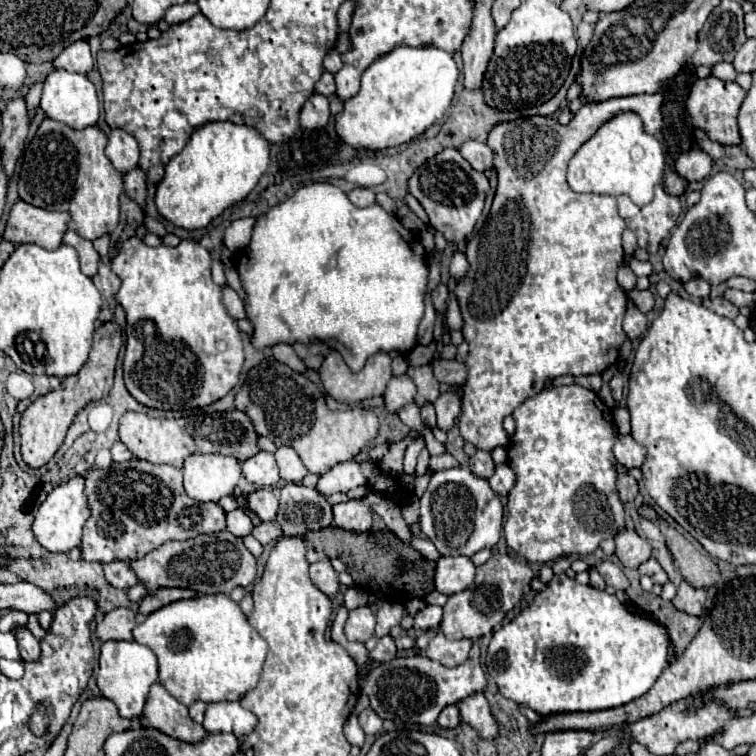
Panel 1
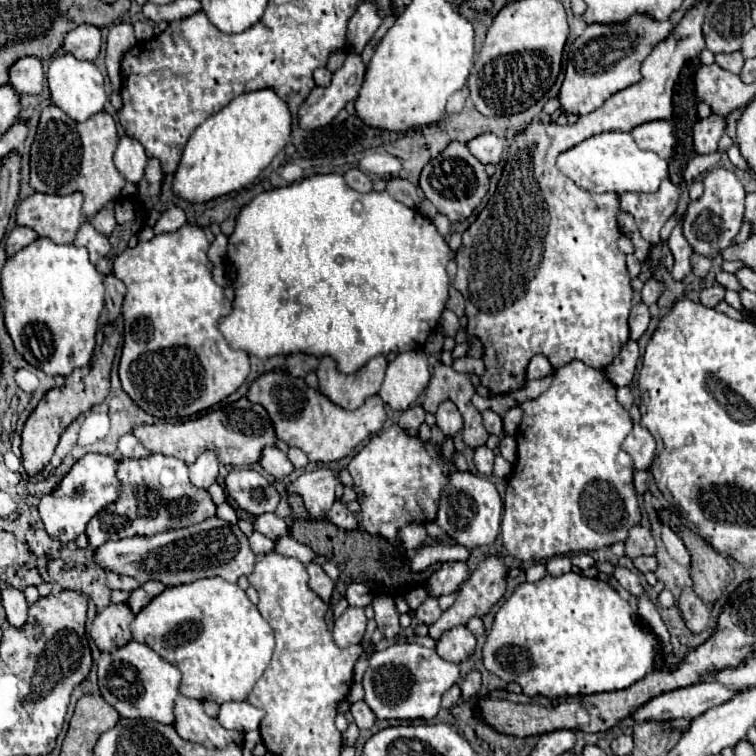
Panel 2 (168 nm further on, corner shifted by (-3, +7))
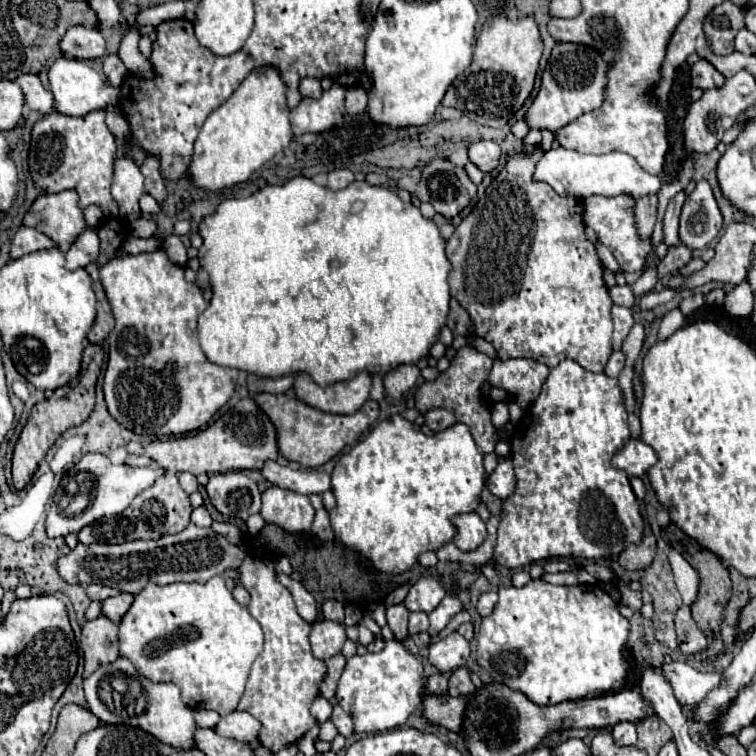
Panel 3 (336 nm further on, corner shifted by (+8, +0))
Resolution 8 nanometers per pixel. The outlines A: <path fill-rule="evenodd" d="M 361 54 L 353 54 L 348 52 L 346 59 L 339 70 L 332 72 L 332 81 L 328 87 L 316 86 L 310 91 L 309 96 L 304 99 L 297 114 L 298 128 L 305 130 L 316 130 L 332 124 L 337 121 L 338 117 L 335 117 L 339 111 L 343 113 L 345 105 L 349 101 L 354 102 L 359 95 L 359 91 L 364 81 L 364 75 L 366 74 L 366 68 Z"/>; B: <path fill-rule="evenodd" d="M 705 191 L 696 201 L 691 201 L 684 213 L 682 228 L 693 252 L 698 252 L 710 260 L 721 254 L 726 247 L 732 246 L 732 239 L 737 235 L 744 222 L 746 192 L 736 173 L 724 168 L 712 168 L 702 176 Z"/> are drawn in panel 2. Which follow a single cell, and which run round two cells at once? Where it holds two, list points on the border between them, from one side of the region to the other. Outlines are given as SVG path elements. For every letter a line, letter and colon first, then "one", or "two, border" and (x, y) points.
A: one
B: one

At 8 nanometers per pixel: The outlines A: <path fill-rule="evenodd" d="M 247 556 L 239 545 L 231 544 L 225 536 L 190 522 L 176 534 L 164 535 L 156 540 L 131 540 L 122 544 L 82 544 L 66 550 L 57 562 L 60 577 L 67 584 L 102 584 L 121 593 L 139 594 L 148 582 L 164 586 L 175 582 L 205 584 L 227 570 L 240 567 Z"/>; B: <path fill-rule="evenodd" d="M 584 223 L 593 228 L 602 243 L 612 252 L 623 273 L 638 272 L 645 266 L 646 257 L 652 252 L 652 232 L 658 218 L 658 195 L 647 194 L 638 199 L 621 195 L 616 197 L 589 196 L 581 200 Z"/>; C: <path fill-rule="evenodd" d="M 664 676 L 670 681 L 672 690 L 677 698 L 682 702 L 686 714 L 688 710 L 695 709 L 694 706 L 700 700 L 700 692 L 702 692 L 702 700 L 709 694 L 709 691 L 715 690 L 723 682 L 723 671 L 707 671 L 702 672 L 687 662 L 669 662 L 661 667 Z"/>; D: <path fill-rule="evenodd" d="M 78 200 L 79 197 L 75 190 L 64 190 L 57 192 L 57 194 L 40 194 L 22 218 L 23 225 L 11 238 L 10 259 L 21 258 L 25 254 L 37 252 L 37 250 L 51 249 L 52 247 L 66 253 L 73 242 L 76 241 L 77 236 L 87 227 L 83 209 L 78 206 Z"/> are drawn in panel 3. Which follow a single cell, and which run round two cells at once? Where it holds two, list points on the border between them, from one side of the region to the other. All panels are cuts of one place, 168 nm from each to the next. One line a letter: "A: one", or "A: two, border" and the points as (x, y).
A: one
B: two, border (635, 199), (632, 206), (635, 231), (642, 239), (649, 239)
C: one
D: two, border (23, 225), (34, 227), (41, 231), (51, 239), (55, 246)

